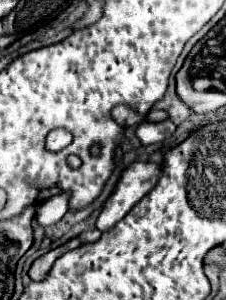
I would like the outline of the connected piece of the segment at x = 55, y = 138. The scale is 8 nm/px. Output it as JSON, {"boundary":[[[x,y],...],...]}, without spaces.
{"boundary":[[[54,129],[46,137],[46,147],[48,147],[48,151],[54,151],[54,153],[62,151],[70,143],[72,143],[72,135],[68,131],[64,131],[64,129]]]}

